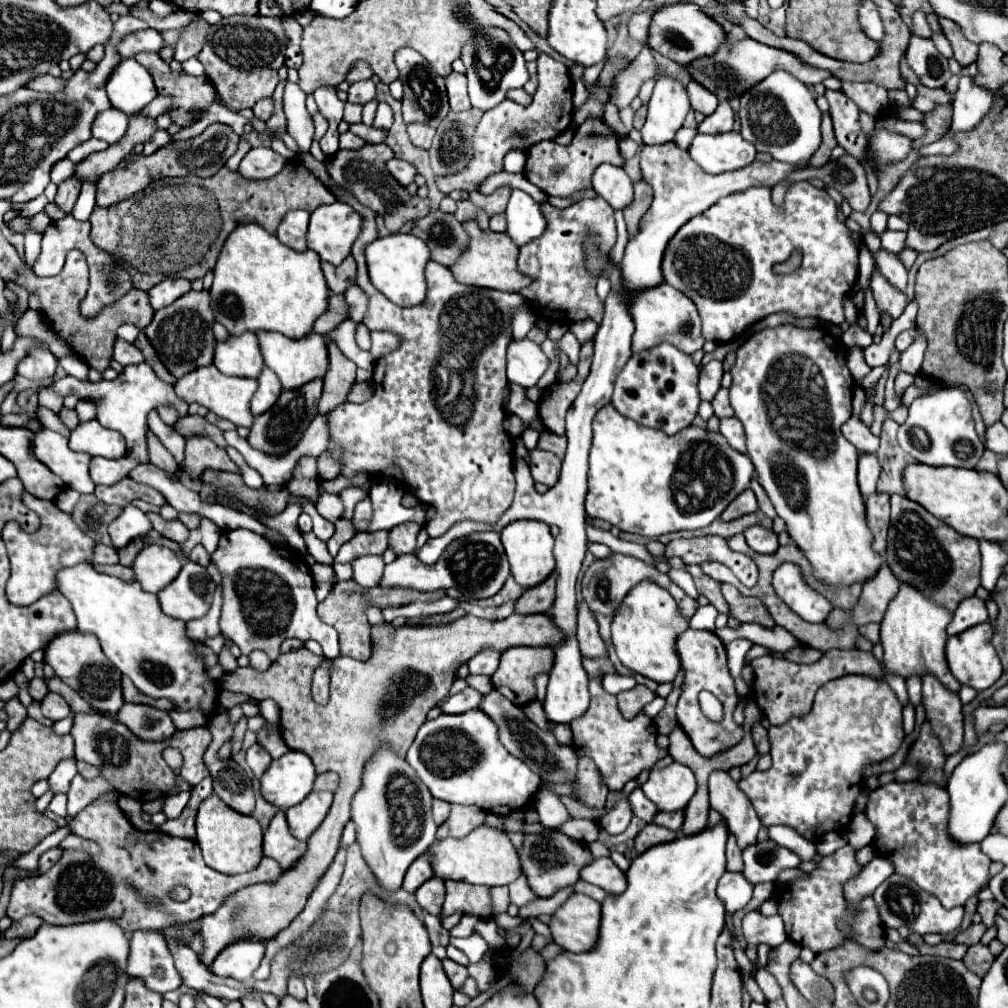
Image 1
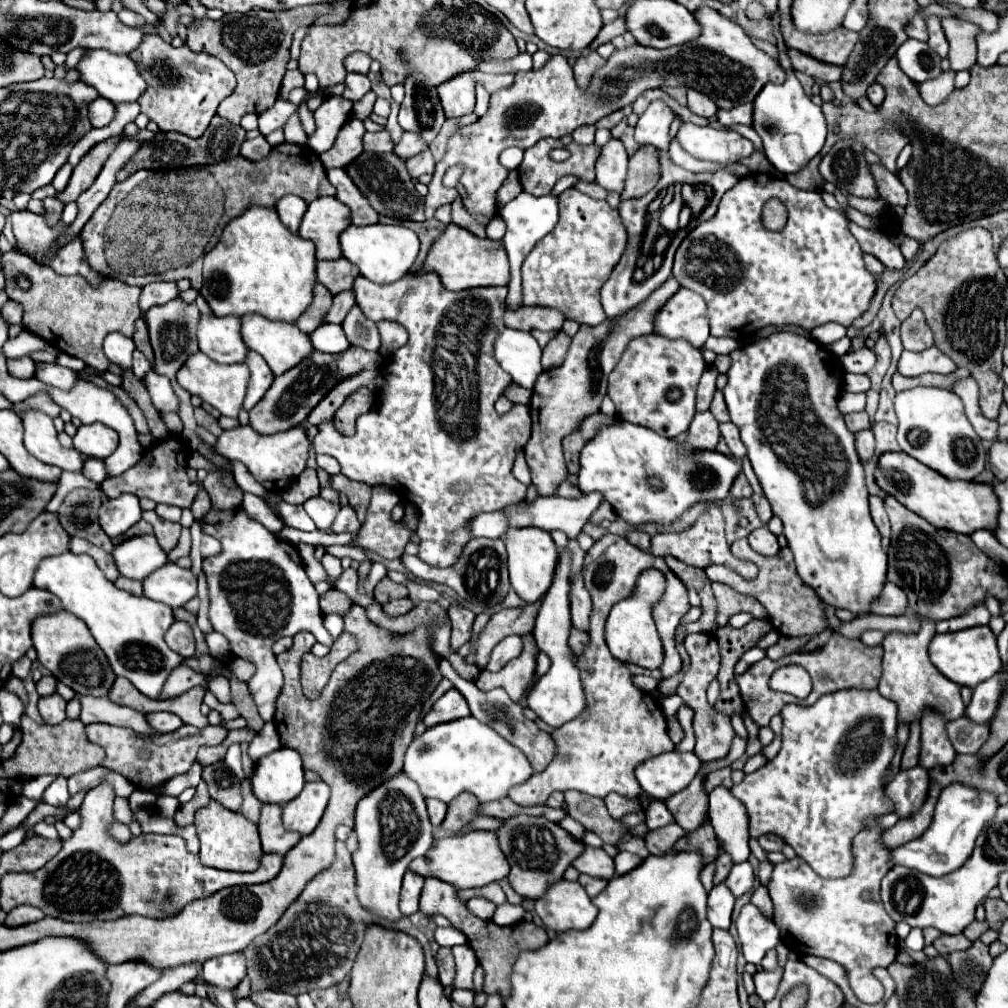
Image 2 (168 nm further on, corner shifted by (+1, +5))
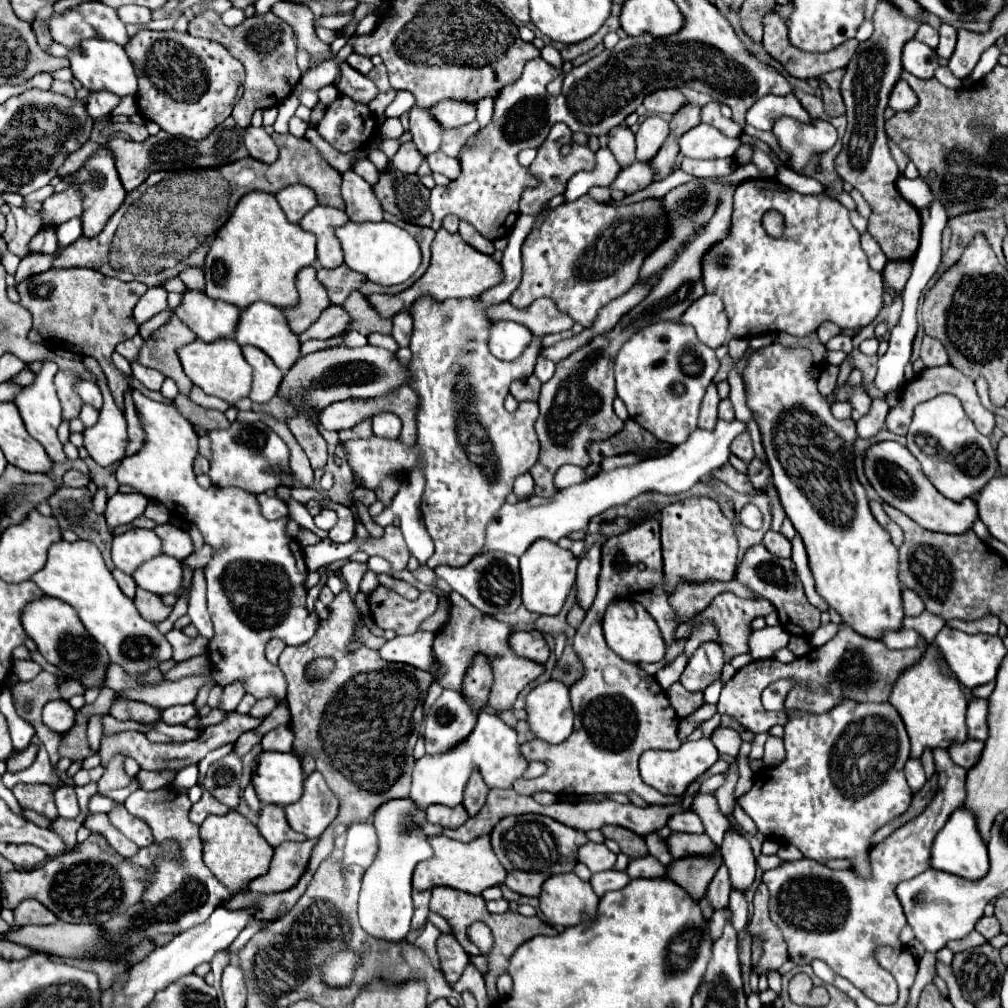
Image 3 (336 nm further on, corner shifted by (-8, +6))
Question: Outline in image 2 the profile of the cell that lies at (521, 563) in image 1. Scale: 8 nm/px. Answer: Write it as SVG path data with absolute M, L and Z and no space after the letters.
M507 529L505 545L509 553L511 587L525 603L533 603L541 599L551 585L555 563L557 563L557 547L551 535L543 533L543 529Z

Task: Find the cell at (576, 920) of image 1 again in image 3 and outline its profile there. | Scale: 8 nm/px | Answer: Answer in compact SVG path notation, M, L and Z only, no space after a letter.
M574 872L554 874L542 884L538 896L540 910L550 924L574 926L582 922L582 914L596 916L598 896L594 894L590 882L580 880Z

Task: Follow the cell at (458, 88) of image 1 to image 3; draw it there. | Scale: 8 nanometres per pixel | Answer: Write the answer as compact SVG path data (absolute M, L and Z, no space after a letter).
M444 100L430 108L432 116L436 116L436 122L442 124L444 130L458 128L476 118L476 106L474 104L460 104L454 100Z

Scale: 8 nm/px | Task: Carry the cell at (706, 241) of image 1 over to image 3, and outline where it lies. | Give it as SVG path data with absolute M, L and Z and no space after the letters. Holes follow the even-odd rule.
M772 178L746 180L736 188L730 234L704 256L702 270L706 292L724 300L730 316L730 336L752 338L772 334L774 330L792 336L808 336L826 320L840 328L854 330L868 326L882 308L882 274L868 266L864 250L860 248L860 234L850 224L848 210L828 194L806 196ZM770 210L780 212L786 220L780 238L768 236L762 228L762 216Z

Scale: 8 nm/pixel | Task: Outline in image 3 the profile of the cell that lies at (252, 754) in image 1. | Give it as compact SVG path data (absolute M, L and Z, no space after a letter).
M278 726L262 738L262 748L276 750L276 752L292 752L292 742L294 742L294 736L290 726Z

